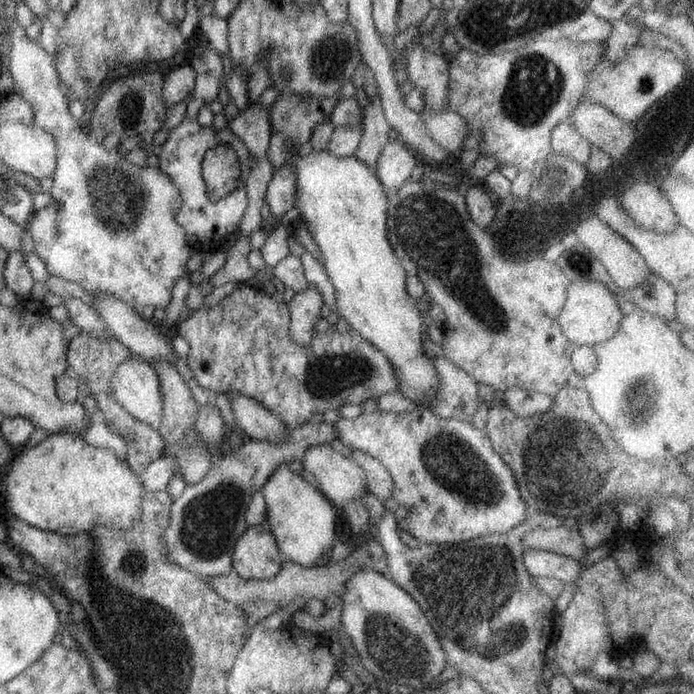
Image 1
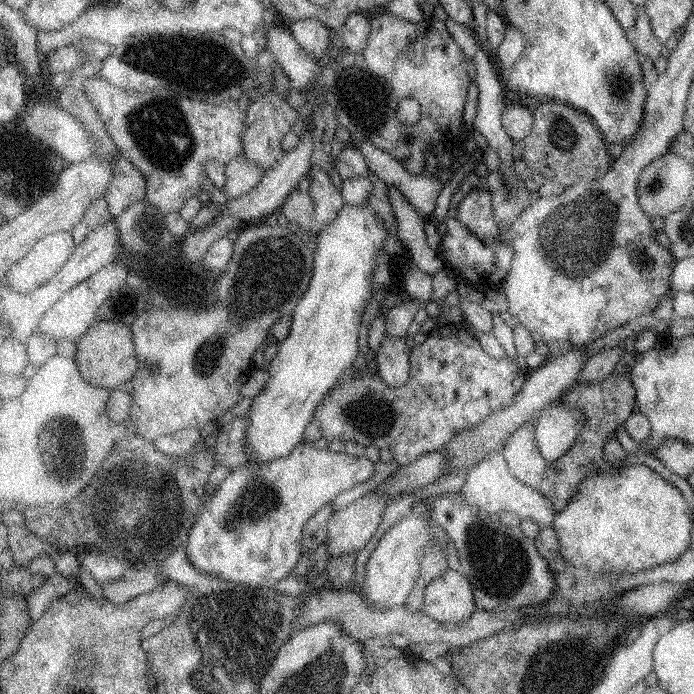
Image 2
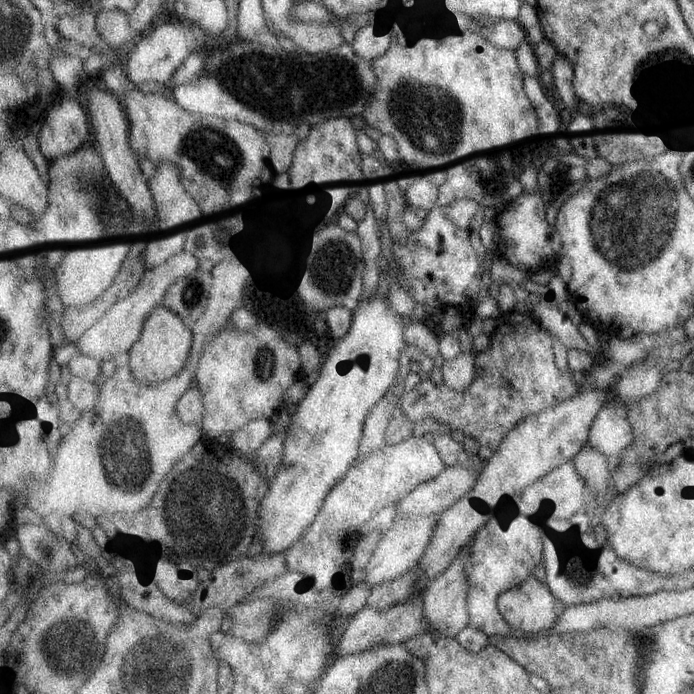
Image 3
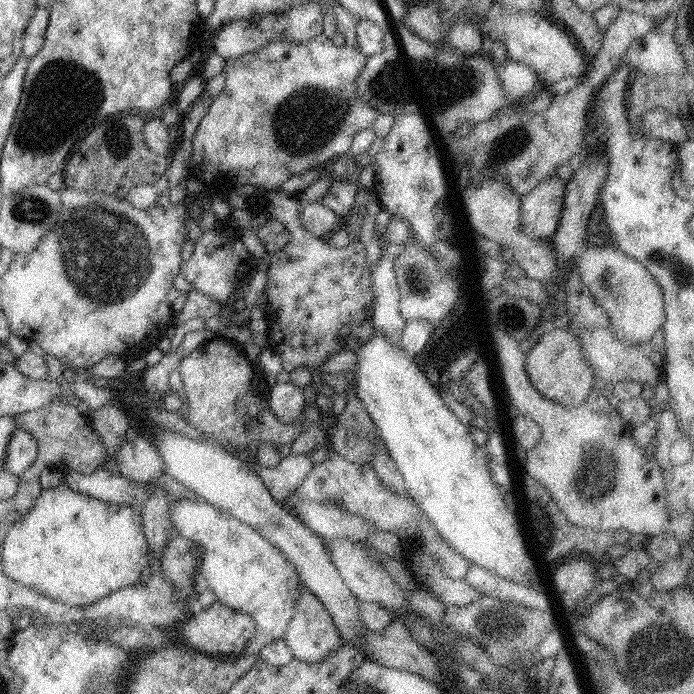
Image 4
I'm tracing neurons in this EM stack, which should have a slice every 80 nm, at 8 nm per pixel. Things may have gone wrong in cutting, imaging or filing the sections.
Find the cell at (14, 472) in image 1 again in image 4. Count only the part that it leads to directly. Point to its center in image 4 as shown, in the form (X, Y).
(74, 549)

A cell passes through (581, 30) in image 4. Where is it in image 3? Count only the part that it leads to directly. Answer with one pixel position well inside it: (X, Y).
(151, 6)

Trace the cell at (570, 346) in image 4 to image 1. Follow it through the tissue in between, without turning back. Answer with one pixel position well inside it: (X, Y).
(590, 315)

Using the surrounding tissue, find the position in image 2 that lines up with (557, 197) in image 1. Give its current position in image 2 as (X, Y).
(142, 241)

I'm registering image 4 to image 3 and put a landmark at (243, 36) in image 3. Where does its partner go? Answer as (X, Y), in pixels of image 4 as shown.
(471, 39)

